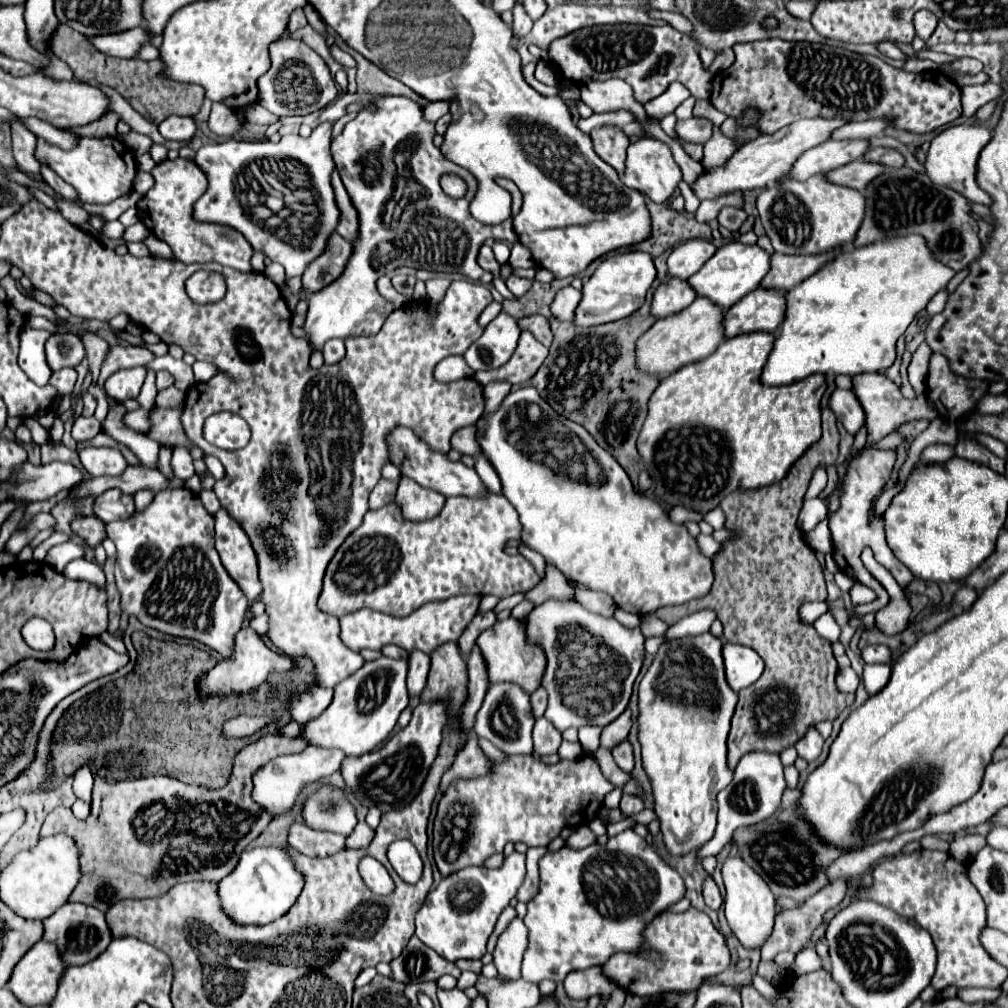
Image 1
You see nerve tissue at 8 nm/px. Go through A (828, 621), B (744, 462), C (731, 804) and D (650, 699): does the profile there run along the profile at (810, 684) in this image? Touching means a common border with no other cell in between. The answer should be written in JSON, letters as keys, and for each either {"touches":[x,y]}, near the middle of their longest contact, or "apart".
{"A":{"touches":[821,635]},"B":{"touches":[786,472]},"C":{"touches":[756,750]},"D":{"touches":[728,733]}}

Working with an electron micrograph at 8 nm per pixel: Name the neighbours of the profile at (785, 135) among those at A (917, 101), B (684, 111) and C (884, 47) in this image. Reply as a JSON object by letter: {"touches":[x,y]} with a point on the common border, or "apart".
{"A":{"touches":[805,118]},"B":"apart","C":"apart"}

